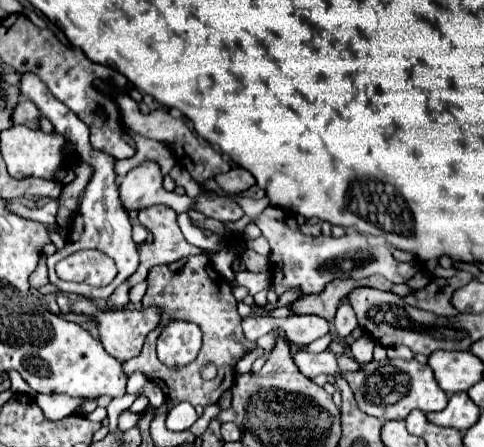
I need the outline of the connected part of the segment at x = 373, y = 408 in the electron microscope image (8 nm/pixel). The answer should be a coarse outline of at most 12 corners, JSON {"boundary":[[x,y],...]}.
{"boundary":[[368,362],[344,372],[360,410],[404,420],[448,404],[428,364]]}

